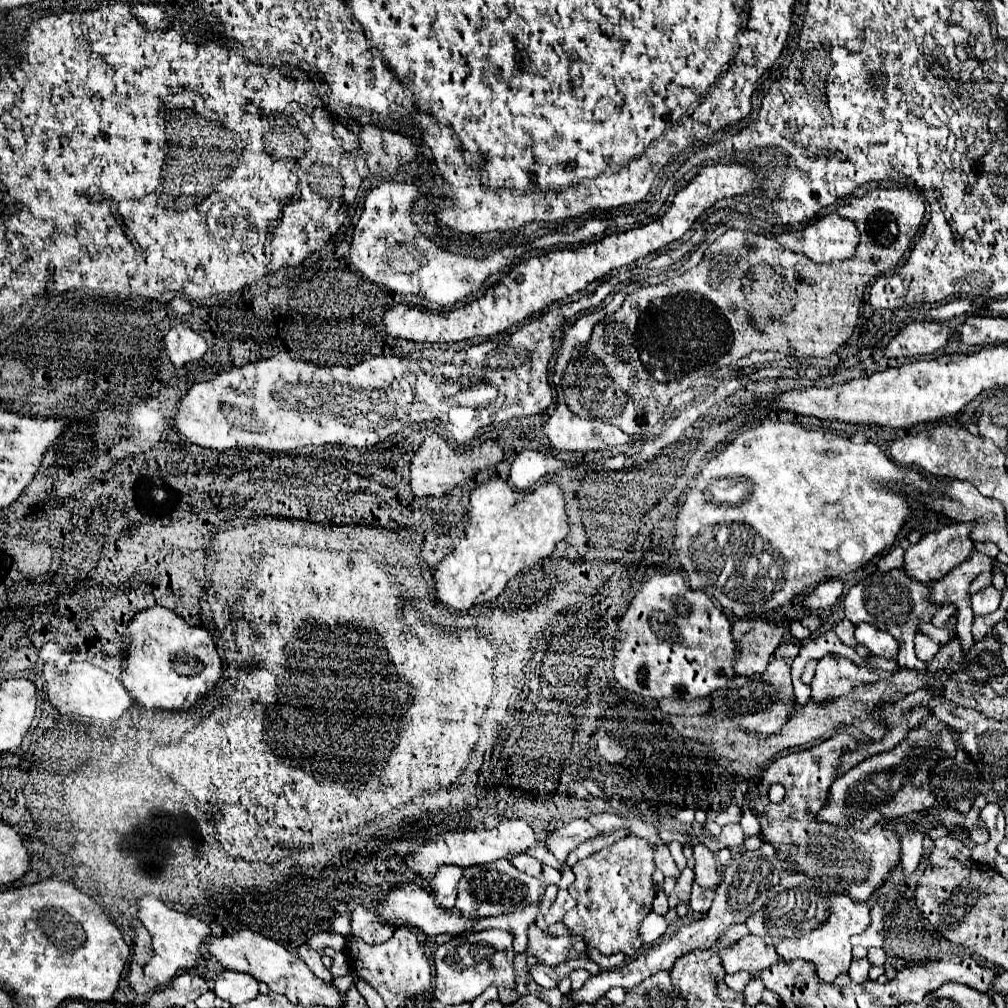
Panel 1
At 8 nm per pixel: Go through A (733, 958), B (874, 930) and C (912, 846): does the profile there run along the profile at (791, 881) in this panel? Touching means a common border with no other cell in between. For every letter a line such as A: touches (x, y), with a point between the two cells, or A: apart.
A: touches (769, 944)
B: touches (863, 930)
C: apart

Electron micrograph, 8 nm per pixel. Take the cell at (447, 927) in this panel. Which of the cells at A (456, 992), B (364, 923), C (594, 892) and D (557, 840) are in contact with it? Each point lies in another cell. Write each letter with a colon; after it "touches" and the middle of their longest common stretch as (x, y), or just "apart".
A: touches (462, 933)
B: touches (384, 919)
C: apart
D: apart

